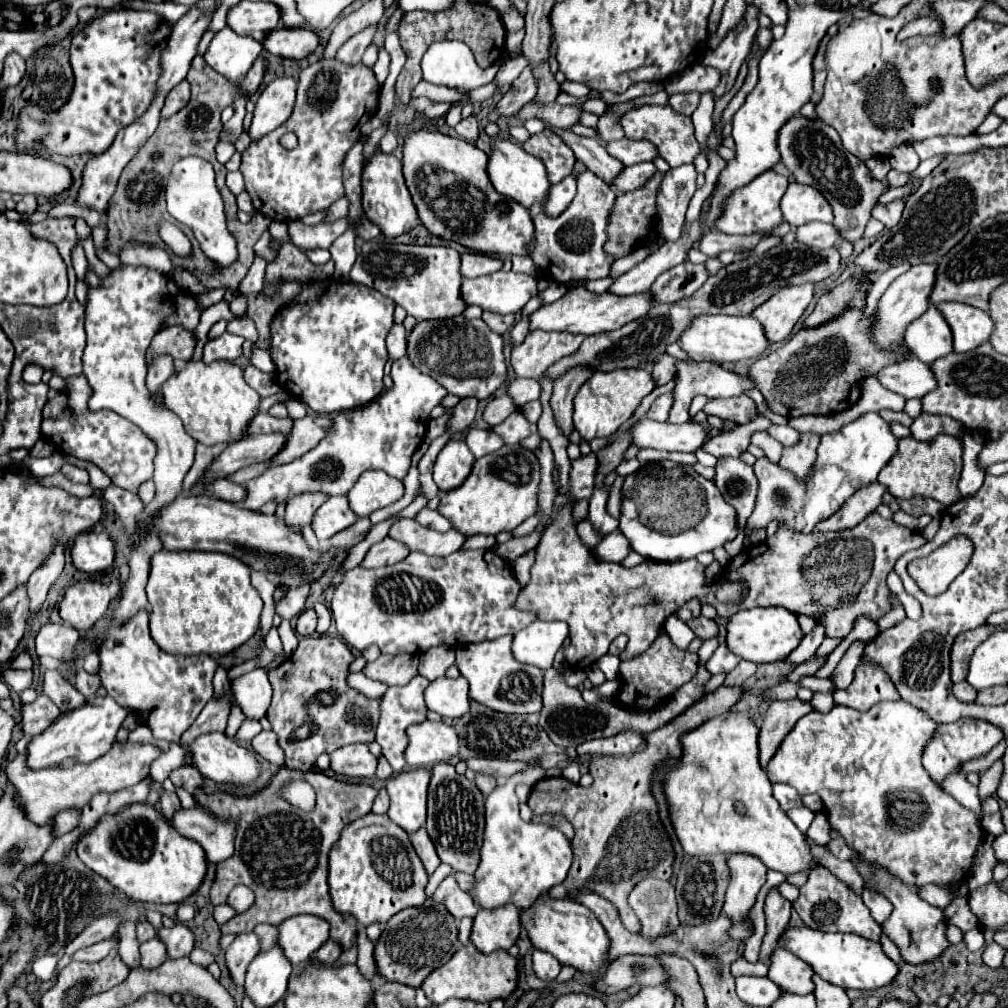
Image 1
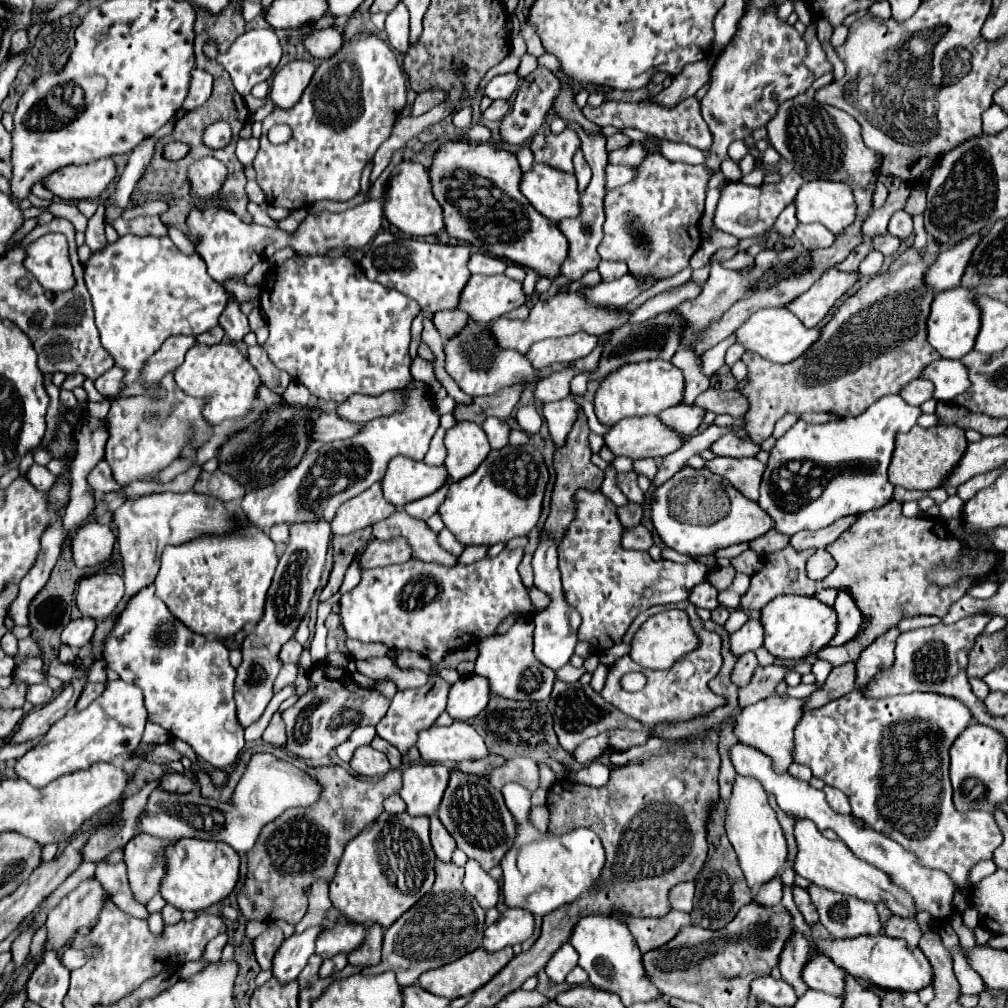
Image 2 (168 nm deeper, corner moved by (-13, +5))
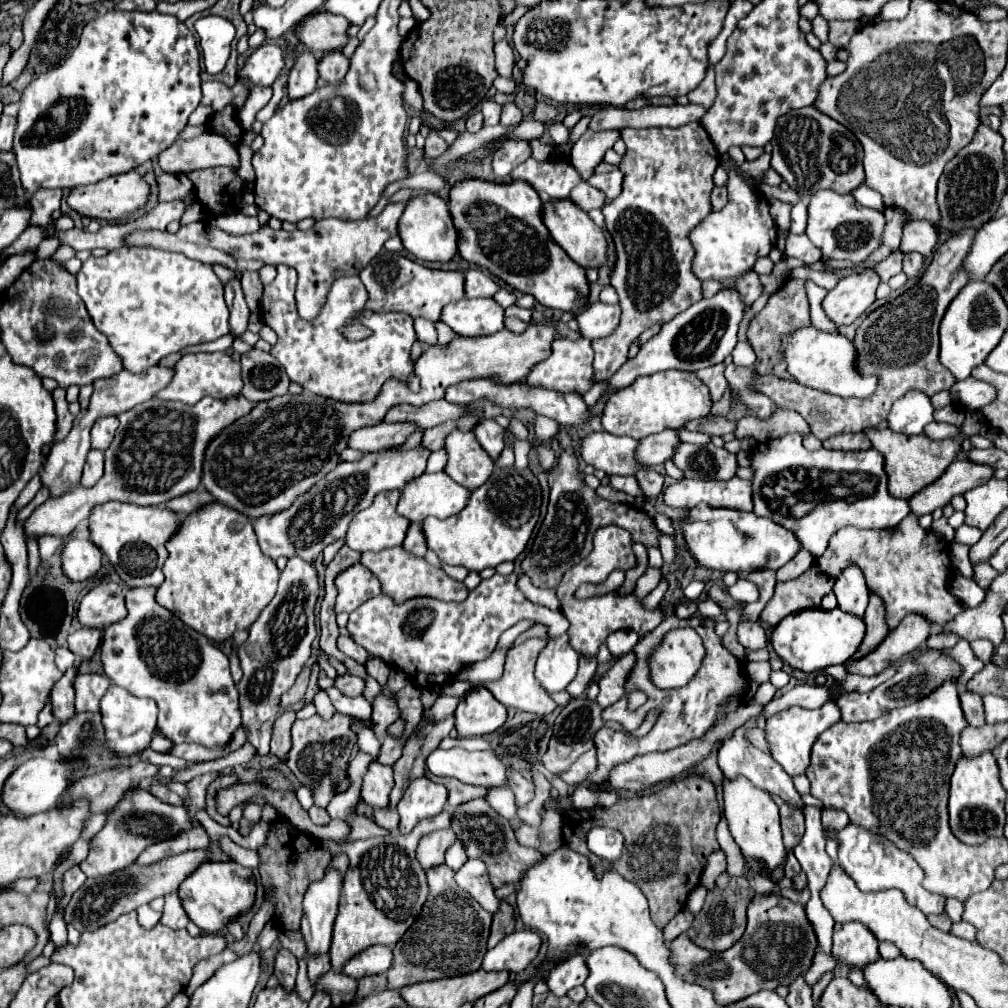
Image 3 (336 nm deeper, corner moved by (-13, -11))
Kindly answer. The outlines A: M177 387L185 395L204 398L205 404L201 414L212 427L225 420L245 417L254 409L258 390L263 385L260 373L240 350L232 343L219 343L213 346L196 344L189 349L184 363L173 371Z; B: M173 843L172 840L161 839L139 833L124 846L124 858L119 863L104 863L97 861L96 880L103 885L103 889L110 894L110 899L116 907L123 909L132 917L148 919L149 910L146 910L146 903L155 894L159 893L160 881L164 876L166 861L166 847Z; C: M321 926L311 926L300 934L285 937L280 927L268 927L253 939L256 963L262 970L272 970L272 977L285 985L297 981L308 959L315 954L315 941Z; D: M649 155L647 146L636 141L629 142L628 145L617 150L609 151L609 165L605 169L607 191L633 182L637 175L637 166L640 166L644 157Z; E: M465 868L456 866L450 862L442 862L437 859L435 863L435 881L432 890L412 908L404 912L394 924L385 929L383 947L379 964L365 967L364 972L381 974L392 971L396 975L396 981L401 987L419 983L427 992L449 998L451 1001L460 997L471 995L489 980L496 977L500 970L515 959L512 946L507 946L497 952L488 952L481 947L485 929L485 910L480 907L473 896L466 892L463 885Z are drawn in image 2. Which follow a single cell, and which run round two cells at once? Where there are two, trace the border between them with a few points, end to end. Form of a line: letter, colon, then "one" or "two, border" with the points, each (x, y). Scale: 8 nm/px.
A: one
B: two, border (123, 860), (131, 897), (145, 907)
C: two, border (285, 937), (271, 959), (271, 969)
D: two, border (609, 163), (622, 163), (627, 166), (636, 167)
E: two, border (480, 947), (476, 947), (454, 961), (425, 971), (418, 978), (419, 982)

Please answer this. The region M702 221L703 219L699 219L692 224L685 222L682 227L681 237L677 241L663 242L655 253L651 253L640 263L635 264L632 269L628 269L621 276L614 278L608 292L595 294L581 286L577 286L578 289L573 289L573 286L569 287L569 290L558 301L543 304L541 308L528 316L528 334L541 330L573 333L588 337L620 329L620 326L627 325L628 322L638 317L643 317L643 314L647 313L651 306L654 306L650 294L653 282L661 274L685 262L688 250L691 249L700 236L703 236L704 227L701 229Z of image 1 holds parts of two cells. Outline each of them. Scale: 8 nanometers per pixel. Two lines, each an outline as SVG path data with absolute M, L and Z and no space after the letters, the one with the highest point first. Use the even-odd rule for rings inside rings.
M699 219L692 224L685 222L681 237L677 241L663 242L655 253L651 253L640 263L635 264L632 269L614 278L608 292L623 297L650 292L653 282L661 274L685 262L688 250L700 236L703 236L702 221L703 219Z
M581 286L578 289L569 287L569 290L558 301L543 304L541 308L528 316L528 334L537 330L546 332L566 332L575 335L598 335L607 331L620 329L638 317L643 317L651 306L654 306L650 292L637 293L634 296L616 296L613 293L603 292L595 294Z

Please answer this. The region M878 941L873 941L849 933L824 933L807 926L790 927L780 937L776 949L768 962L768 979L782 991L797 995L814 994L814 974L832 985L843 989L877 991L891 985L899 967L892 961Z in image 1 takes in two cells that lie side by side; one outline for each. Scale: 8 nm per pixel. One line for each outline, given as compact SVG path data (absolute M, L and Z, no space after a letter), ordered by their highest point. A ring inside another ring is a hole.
M807 926L790 927L780 937L778 948L793 953L810 965L814 974L819 975L832 985L843 987L845 990L877 991L891 985L899 975L900 965L885 955L881 944L859 935L824 933Z
M783 948L776 949L768 962L768 979L782 991L797 995L814 994L814 971L805 961Z

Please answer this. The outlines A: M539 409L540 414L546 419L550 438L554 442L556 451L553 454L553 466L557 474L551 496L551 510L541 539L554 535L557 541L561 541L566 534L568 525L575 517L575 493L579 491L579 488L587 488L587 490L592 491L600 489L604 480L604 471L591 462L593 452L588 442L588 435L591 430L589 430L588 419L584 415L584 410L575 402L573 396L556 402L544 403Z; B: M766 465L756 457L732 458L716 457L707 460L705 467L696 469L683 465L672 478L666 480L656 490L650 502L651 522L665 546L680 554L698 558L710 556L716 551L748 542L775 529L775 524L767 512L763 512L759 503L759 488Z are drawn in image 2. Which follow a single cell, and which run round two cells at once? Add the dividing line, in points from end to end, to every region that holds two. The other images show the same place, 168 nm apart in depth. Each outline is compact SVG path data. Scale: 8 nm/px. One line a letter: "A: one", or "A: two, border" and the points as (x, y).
A: two, border (580, 407), (567, 433), (566, 442), (556, 450)
B: two, border (705, 467), (721, 475), (744, 496), (756, 502)

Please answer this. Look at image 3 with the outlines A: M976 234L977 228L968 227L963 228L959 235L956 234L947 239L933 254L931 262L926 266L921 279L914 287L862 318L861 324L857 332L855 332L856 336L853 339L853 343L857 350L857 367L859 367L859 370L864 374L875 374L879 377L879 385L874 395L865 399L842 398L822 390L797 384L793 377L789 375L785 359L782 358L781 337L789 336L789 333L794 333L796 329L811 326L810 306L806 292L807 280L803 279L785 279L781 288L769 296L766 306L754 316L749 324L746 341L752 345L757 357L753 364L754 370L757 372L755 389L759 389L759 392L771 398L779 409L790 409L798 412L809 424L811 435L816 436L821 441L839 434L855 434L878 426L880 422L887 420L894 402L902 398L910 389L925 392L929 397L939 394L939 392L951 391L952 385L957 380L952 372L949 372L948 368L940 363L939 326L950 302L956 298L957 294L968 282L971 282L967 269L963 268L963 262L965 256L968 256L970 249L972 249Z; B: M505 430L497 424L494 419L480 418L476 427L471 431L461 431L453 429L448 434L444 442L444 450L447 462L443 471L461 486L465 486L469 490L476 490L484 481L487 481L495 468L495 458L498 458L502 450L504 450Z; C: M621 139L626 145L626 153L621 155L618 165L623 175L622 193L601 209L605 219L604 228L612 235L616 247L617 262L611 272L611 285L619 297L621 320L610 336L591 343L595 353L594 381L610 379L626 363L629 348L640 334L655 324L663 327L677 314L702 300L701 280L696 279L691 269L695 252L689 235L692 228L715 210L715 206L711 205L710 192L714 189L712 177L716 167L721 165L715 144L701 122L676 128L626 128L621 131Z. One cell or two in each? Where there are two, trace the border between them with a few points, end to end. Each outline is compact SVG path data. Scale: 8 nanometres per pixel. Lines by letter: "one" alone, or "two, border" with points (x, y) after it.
A: two, border (757, 375), (770, 374), (793, 380)
B: two, border (471, 431), (479, 445), (494, 459)
C: one

